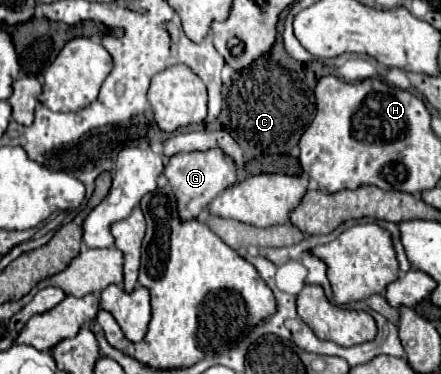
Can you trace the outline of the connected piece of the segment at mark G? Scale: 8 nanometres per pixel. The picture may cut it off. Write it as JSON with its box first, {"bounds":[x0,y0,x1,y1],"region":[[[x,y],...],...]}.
{"bounds":[164,148,238,222],"region":[[[212,148],[208,152],[188,152],[188,154],[170,156],[168,164],[164,168],[164,176],[168,178],[168,184],[176,196],[180,222],[194,220],[200,214],[200,210],[212,202],[212,198],[216,194],[220,194],[222,190],[226,190],[228,186],[234,186],[238,182],[236,166],[218,148]]]}

